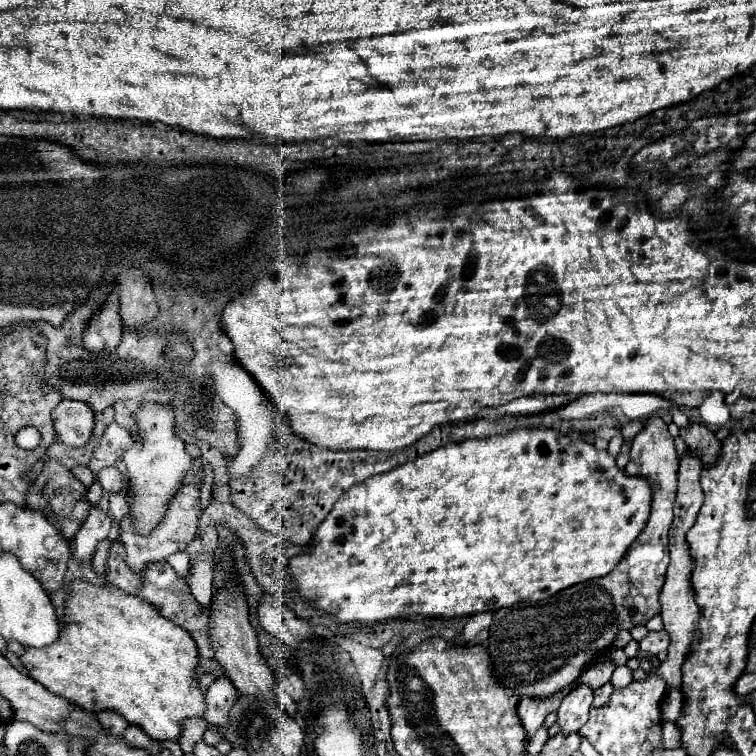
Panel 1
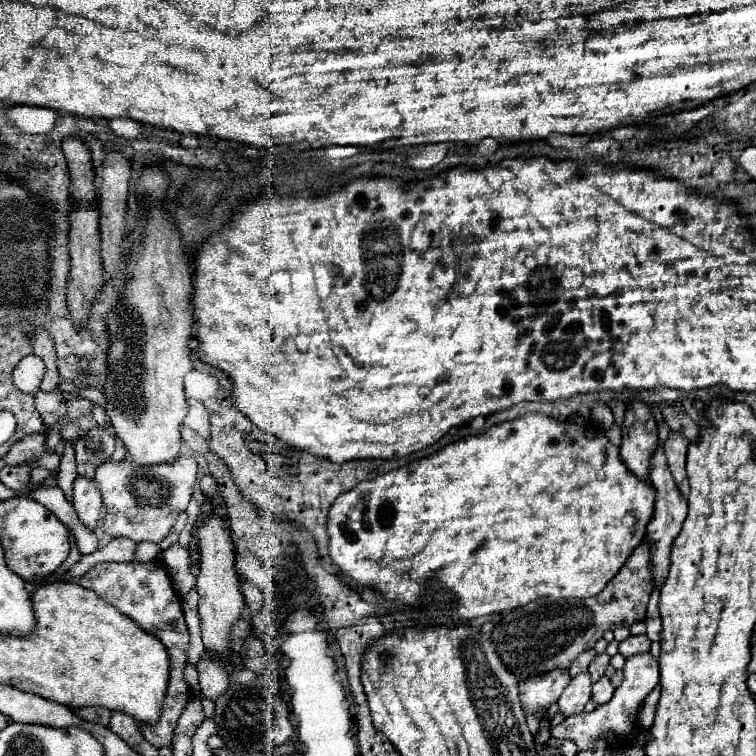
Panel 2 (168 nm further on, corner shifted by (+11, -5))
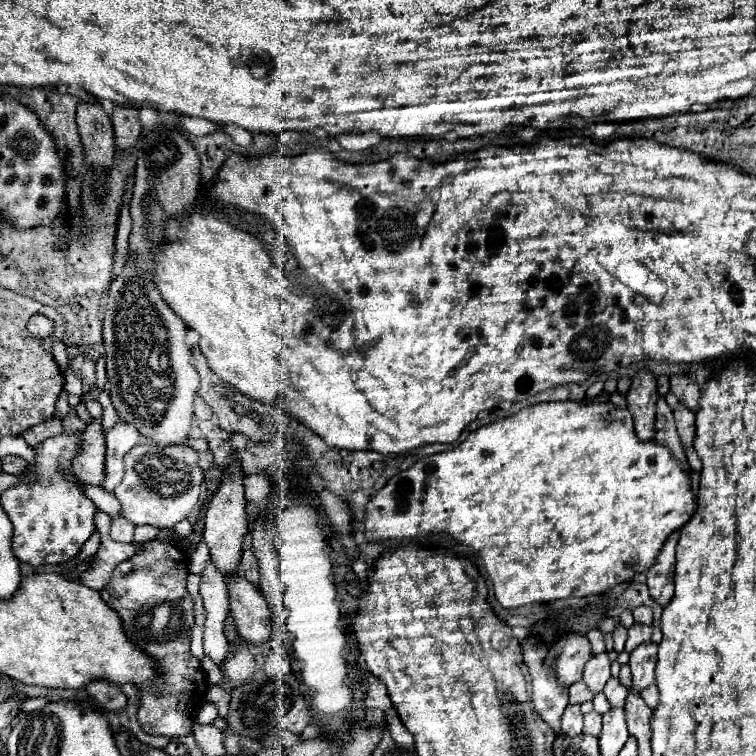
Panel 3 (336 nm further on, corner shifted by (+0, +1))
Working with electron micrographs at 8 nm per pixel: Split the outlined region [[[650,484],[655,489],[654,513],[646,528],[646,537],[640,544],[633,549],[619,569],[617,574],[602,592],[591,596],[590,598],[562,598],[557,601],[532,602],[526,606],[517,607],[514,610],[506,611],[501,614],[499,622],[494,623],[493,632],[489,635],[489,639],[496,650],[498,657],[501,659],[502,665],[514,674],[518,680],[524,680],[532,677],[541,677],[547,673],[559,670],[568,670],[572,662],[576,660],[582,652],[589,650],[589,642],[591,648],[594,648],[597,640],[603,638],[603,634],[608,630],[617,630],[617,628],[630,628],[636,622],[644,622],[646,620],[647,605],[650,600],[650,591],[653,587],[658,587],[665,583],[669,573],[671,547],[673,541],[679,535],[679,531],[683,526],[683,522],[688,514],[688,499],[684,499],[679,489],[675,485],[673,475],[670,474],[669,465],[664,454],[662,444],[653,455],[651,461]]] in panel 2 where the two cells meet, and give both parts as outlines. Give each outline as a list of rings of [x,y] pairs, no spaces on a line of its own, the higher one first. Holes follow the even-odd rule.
[[[662,444],[658,445],[655,455],[653,455],[649,476],[650,484],[655,489],[655,502],[653,516],[646,528],[646,537],[651,551],[654,587],[658,587],[660,584],[665,583],[669,573],[671,547],[673,547],[673,541],[679,535],[679,531],[681,531],[683,522],[688,514],[688,499],[684,499],[681,496],[679,489],[675,485]]]
[[[647,537],[633,549],[619,569],[617,574],[602,592],[591,596],[590,598],[562,598],[557,601],[532,602],[526,606],[517,607],[514,610],[506,611],[501,614],[499,622],[494,623],[493,632],[489,635],[489,639],[496,650],[498,657],[501,659],[502,665],[514,674],[518,680],[524,680],[532,677],[541,677],[547,673],[559,670],[568,670],[572,662],[576,660],[582,652],[589,650],[589,642],[591,648],[594,648],[597,640],[603,638],[603,634],[608,630],[617,630],[617,628],[630,628],[636,622],[644,622],[646,620],[647,605],[650,600],[650,591],[654,587],[654,578],[651,564],[651,551]]]

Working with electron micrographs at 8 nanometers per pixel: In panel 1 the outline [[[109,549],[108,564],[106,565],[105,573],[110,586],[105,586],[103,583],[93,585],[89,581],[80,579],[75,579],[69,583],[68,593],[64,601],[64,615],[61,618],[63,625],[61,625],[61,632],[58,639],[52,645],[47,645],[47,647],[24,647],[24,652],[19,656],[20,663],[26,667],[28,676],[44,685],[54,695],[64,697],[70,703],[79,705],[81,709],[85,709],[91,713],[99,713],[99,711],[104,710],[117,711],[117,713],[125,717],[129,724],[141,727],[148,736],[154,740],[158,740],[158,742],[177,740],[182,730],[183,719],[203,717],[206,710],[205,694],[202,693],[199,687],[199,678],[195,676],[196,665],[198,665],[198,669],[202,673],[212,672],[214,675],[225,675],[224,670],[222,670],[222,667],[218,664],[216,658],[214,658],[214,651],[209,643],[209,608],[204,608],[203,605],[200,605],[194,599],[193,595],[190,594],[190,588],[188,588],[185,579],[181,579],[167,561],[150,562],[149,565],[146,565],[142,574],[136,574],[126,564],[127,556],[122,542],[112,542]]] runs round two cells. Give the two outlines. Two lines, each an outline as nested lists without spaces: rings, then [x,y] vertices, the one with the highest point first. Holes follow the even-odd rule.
[[[112,542],[109,549],[105,573],[110,586],[119,587],[123,591],[130,592],[130,594],[148,601],[148,603],[156,607],[156,610],[164,618],[186,630],[194,643],[196,643],[196,647],[198,647],[197,665],[202,673],[212,672],[214,675],[225,675],[224,670],[214,658],[214,651],[209,643],[209,608],[204,608],[194,599],[193,595],[190,594],[190,588],[188,588],[185,579],[181,579],[167,561],[150,562],[149,565],[146,565],[142,574],[133,573],[132,569],[126,564],[127,556],[122,542]]]
[[[75,579],[69,583],[67,592],[64,601],[64,615],[61,618],[63,625],[61,625],[61,632],[58,639],[52,645],[47,645],[47,647],[24,647],[24,652],[19,656],[20,663],[28,671],[28,676],[44,685],[54,695],[64,697],[70,703],[79,705],[81,709],[85,709],[91,713],[99,713],[99,711],[104,710],[117,711],[117,713],[125,717],[129,724],[141,727],[148,736],[154,740],[158,740],[158,742],[177,740],[182,730],[183,719],[203,717],[206,710],[205,694],[202,693],[199,687],[199,678],[195,676],[195,667],[198,663],[198,647],[196,647],[196,643],[194,643],[192,637],[190,637],[186,630],[164,618],[156,610],[156,607],[148,603],[148,601],[134,594],[130,594],[130,592],[123,591],[119,587],[105,586],[103,583],[93,585],[89,581]]]

